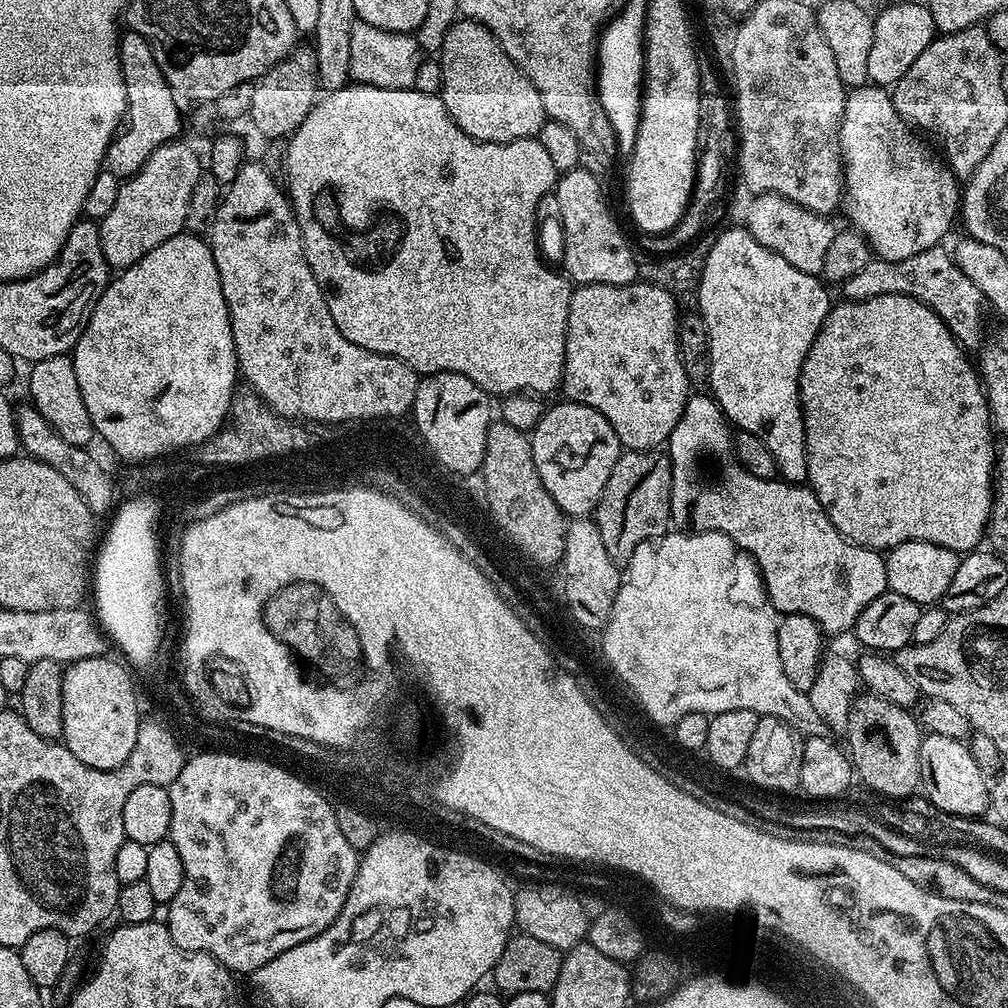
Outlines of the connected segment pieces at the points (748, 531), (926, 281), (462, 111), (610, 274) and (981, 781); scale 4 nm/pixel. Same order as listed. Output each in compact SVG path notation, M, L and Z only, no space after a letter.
M689 395L686 406L682 410L682 418L678 418L674 430L667 438L666 455L672 464L672 520L675 523L680 523L677 524L680 526L691 526L697 532L725 532L740 549L747 552L756 561L760 575L764 577L764 586L768 590L770 602L776 607L777 613L809 616L811 620L820 625L825 633L844 632L840 634L848 634L855 629L858 614L862 614L862 610L866 610L866 606L870 606L870 602L874 602L874 598L878 598L883 592L888 591L884 556L877 549L864 548L843 536L834 526L834 522L830 522L826 510L822 510L822 506L818 502L818 498L812 493L811 488L804 484L790 484L780 478L775 480L754 478L754 474L750 474L740 465L740 461L734 455L734 432L730 427L730 421L711 395Z
M944 246L927 248L922 250L922 254L901 260L873 258L866 266L862 266L862 270L858 270L858 274L854 274L854 278L844 281L842 291L850 300L869 300L882 294L913 296L918 302L930 306L930 310L934 310L934 314L946 322L956 341L968 350L972 350L984 332L985 296L959 269L953 253L948 248L944 249Z
M467 18L457 21L457 24L449 26L438 53L442 70L442 86L438 95L450 118L463 132L470 134L470 138L481 140L483 144L509 144L515 140L539 137L548 115L542 106L542 94L538 94L534 82L530 82L524 71L512 61L510 54L502 50L498 38L494 38L485 24Z
M581 166L563 173L557 179L554 189L556 208L560 211L560 224L564 227L564 268L569 281L573 285L605 284L606 286L622 286L635 284L638 280L638 259L632 253L628 240L624 237L622 229L616 225L608 204L604 201L604 188L600 180L592 172L587 172L587 167Z
M929 732L920 741L920 783L923 795L948 816L983 817L990 808L990 784L974 762L969 745L963 740Z

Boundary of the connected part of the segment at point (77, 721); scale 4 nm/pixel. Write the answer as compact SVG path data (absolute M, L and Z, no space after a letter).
M95 656L75 660L63 669L60 677L62 690L62 743L86 766L114 771L134 750L134 742L142 723L140 708L136 705L136 688L132 685L129 669L119 660Z

